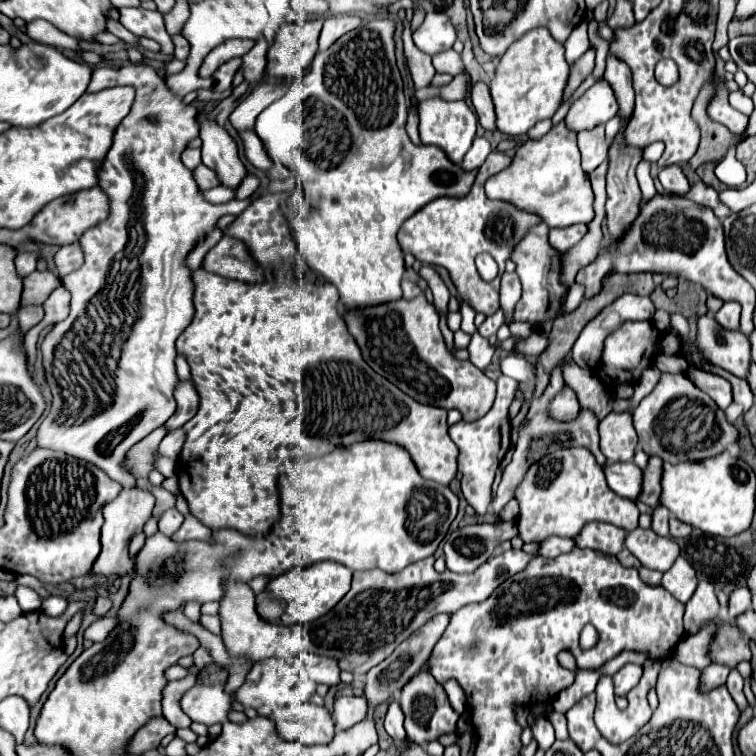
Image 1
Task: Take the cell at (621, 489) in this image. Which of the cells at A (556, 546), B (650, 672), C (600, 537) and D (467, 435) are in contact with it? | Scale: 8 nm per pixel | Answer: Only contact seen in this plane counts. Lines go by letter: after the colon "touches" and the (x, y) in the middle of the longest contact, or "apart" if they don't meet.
A: apart
B: apart
C: apart
D: apart

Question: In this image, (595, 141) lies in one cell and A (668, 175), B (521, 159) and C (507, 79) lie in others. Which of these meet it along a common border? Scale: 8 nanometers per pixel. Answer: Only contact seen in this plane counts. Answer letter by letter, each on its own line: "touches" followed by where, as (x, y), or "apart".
A: apart
B: touches (580, 155)
C: apart

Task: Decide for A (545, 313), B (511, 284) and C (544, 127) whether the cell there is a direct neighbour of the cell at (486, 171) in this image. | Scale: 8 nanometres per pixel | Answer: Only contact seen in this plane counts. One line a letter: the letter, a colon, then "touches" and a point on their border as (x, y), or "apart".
A: touches (523, 238)
B: touches (499, 290)
C: apart

